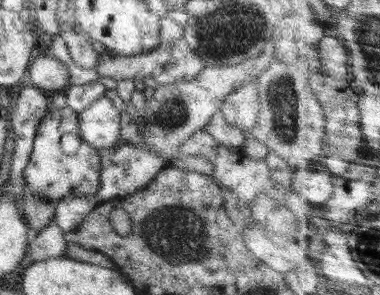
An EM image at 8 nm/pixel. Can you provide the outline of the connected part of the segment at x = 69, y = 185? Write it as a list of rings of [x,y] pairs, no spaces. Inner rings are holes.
[[[51,105],[46,115],[40,120],[36,129],[33,150],[29,155],[28,165],[24,169],[27,180],[26,194],[38,193],[56,202],[72,194],[92,194],[99,189],[101,157],[95,147],[91,147],[84,140],[73,155],[64,154],[60,146],[60,138],[64,133],[79,135],[78,113],[72,108],[62,106],[60,108]]]

